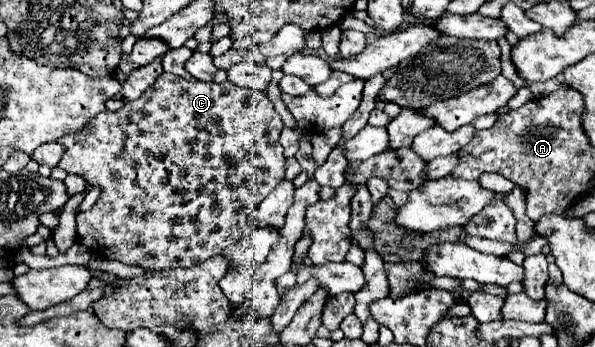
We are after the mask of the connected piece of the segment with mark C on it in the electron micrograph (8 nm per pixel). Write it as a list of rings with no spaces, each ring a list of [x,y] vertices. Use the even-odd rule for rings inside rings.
[[[164,72],[156,80],[156,84],[152,84],[152,88],[148,88],[148,92],[144,92],[144,96],[140,96],[140,100],[128,102],[116,112],[104,110],[84,130],[80,130],[76,134],[68,134],[68,136],[58,140],[66,148],[66,154],[64,154],[64,158],[60,160],[58,166],[64,168],[66,172],[74,172],[74,174],[84,176],[86,182],[90,182],[92,186],[102,188],[102,194],[96,200],[96,204],[90,210],[80,212],[76,216],[78,242],[88,246],[92,250],[92,254],[96,254],[100,258],[112,258],[112,260],[120,260],[124,264],[138,264],[138,266],[142,266],[144,270],[150,270],[150,272],[152,270],[176,268],[176,266],[190,268],[190,266],[196,266],[196,264],[216,256],[220,250],[224,250],[226,246],[238,242],[240,238],[244,238],[252,232],[252,212],[254,212],[254,208],[284,178],[286,158],[282,154],[280,132],[282,132],[280,114],[274,110],[274,106],[268,100],[266,92],[254,92],[250,88],[240,88],[238,84],[234,84],[230,80],[226,80],[224,84],[212,84],[212,82],[204,82],[204,80],[184,80],[180,76],[172,76],[172,74]]]

